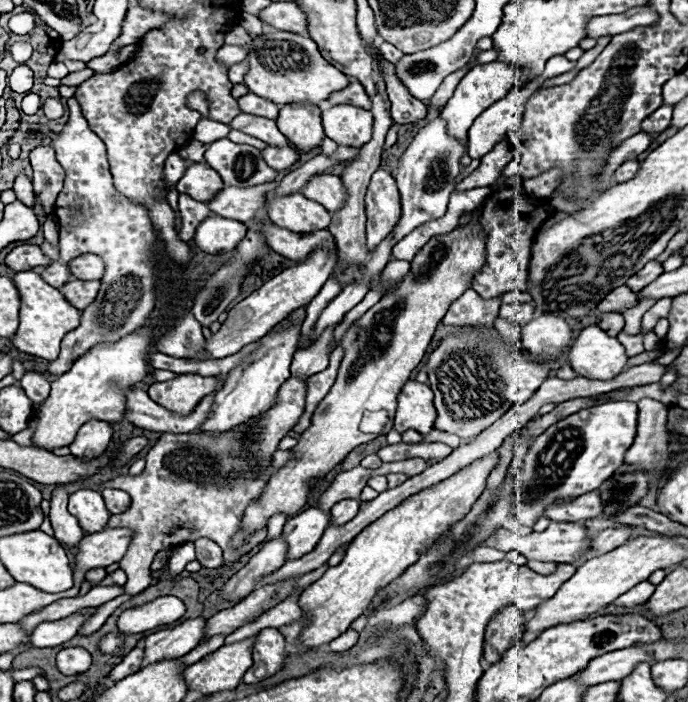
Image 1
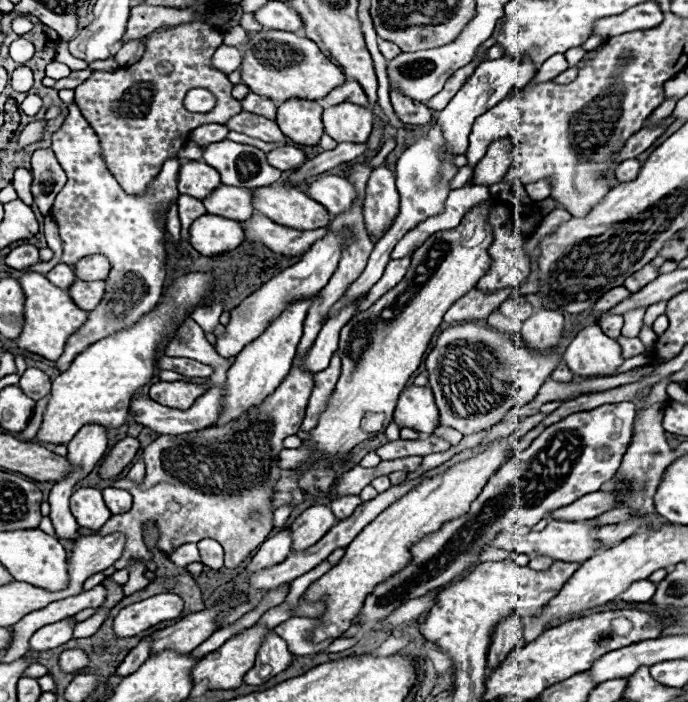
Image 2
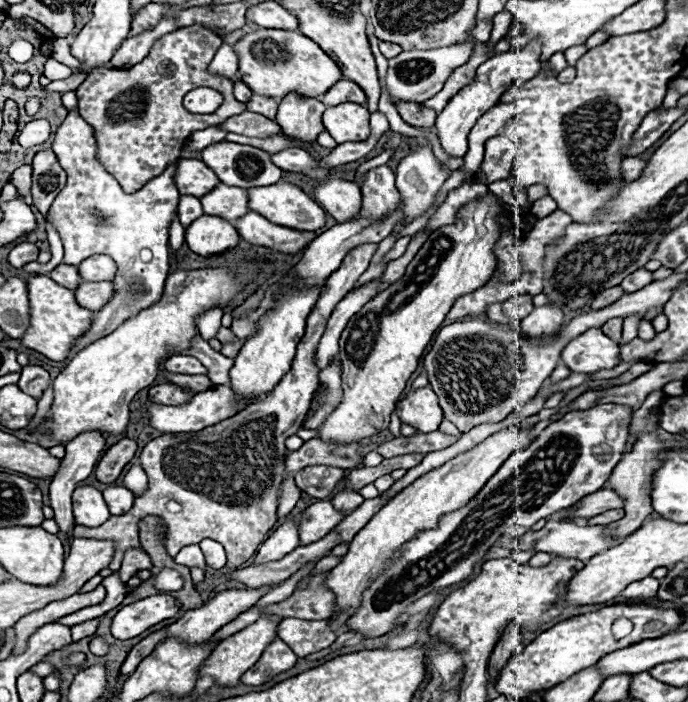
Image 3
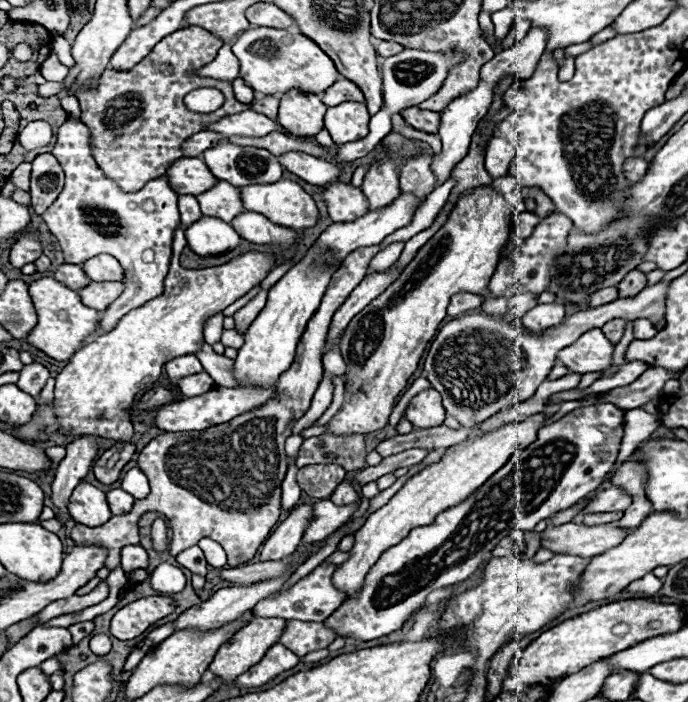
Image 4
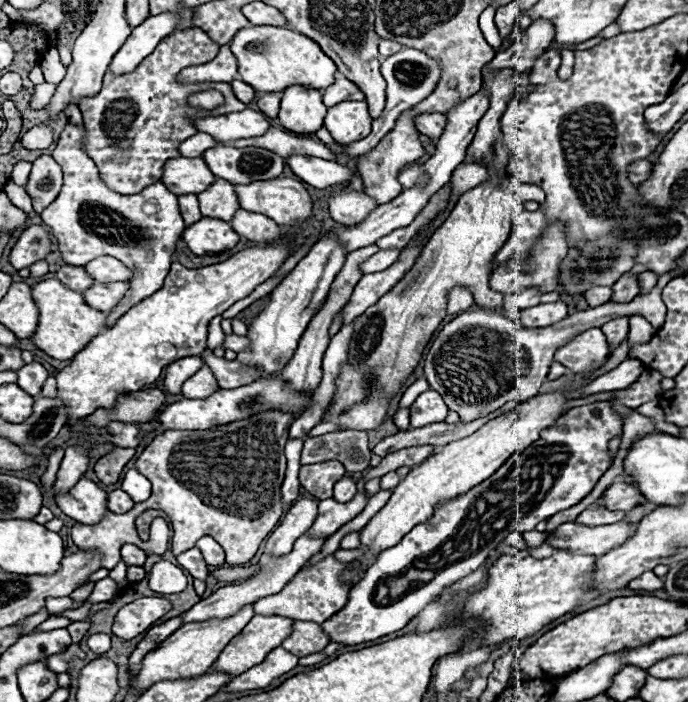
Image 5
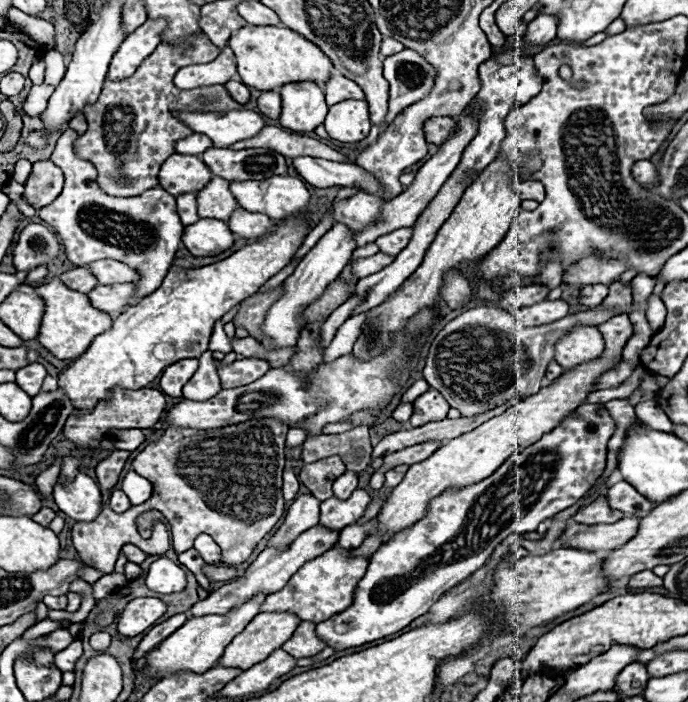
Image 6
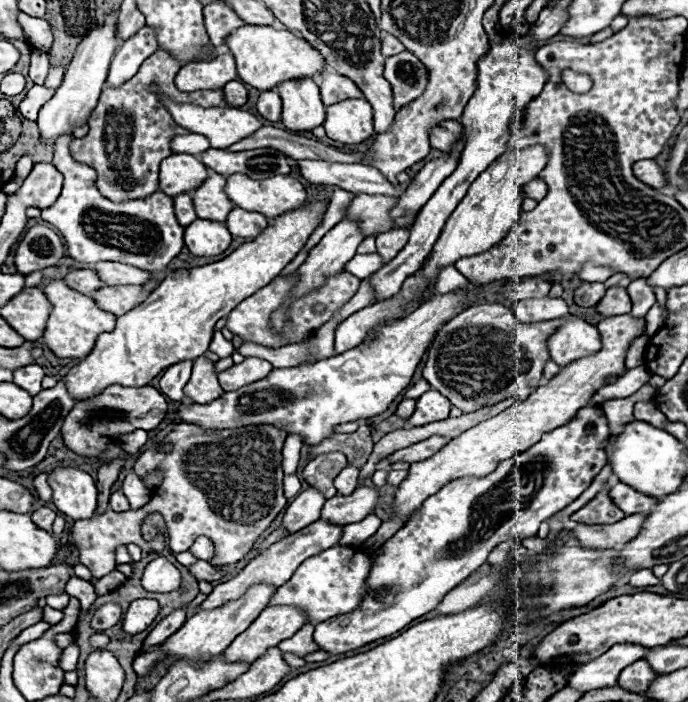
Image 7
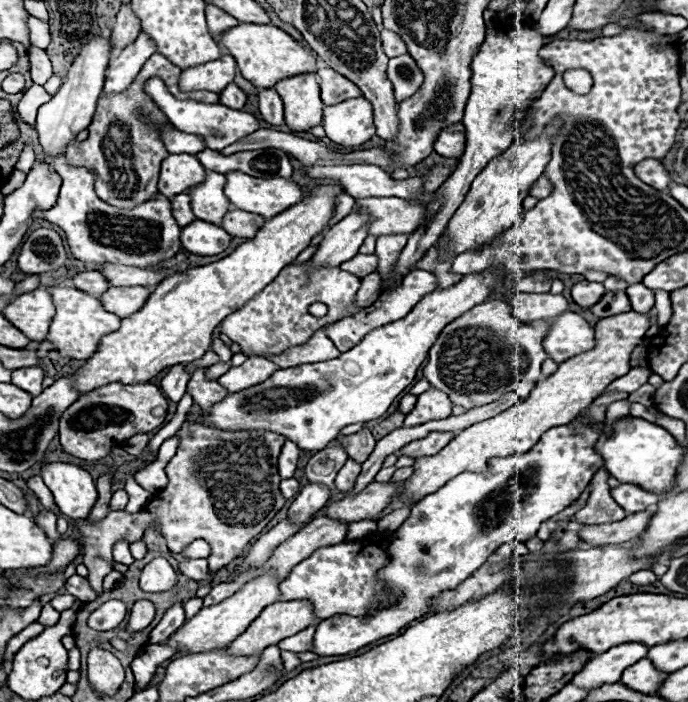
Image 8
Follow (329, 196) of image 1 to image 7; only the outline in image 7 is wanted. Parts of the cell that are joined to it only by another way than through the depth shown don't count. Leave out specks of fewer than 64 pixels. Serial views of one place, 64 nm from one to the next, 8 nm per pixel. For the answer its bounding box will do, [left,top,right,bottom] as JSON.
[344,194,396,236]

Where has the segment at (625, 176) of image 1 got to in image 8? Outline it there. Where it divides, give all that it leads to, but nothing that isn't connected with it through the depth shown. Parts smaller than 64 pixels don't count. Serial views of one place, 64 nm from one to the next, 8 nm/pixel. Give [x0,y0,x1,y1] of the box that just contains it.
[634,158,672,190]

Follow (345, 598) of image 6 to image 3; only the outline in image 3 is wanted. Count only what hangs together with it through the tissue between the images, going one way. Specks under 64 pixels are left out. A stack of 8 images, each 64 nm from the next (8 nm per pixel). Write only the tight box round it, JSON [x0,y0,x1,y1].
[264,576,334,620]

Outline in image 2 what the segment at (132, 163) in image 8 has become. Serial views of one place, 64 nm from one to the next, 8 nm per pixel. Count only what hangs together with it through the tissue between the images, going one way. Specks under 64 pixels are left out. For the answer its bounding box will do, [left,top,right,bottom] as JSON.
[76,18,242,196]

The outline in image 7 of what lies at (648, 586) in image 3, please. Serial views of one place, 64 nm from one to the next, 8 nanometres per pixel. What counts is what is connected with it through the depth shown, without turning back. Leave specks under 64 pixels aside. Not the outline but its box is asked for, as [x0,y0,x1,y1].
[630,568,660,588]

